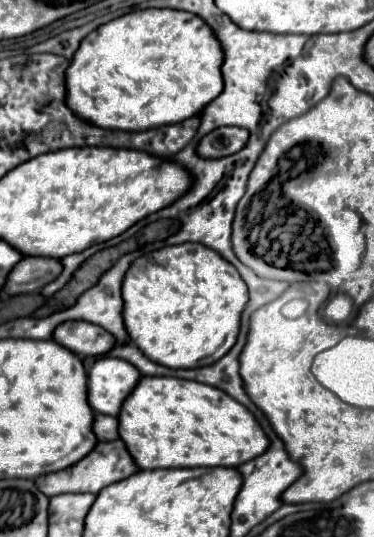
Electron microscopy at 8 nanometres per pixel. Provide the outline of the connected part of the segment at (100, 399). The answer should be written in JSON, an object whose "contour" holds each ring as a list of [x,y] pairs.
{"contour":[[[99,358],[87,374],[89,404],[99,414],[117,416],[125,398],[137,386],[139,370],[121,358]]]}

